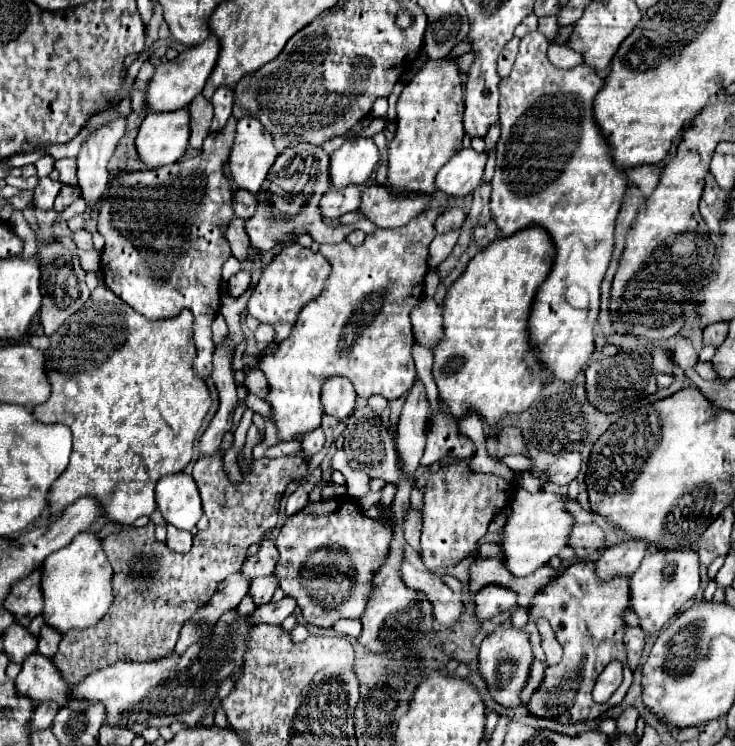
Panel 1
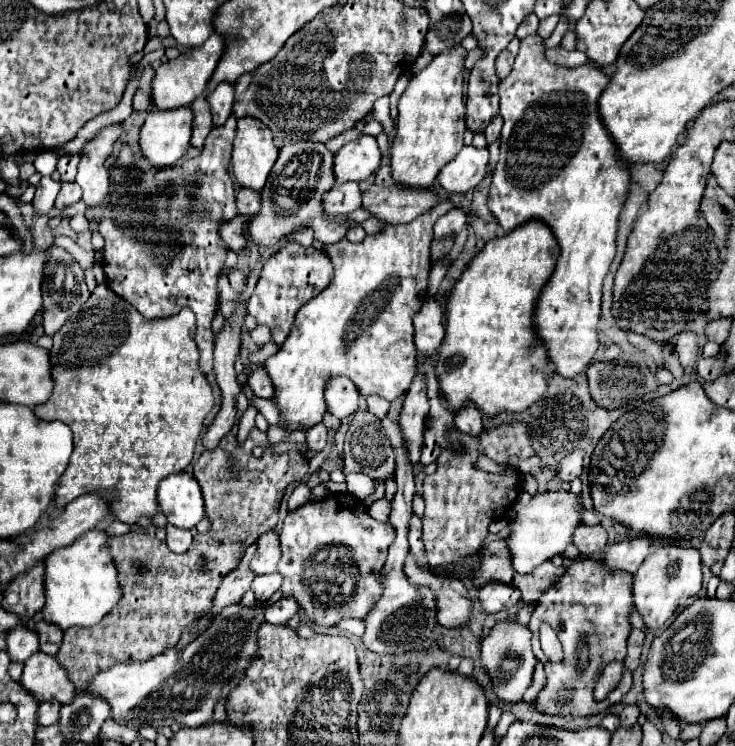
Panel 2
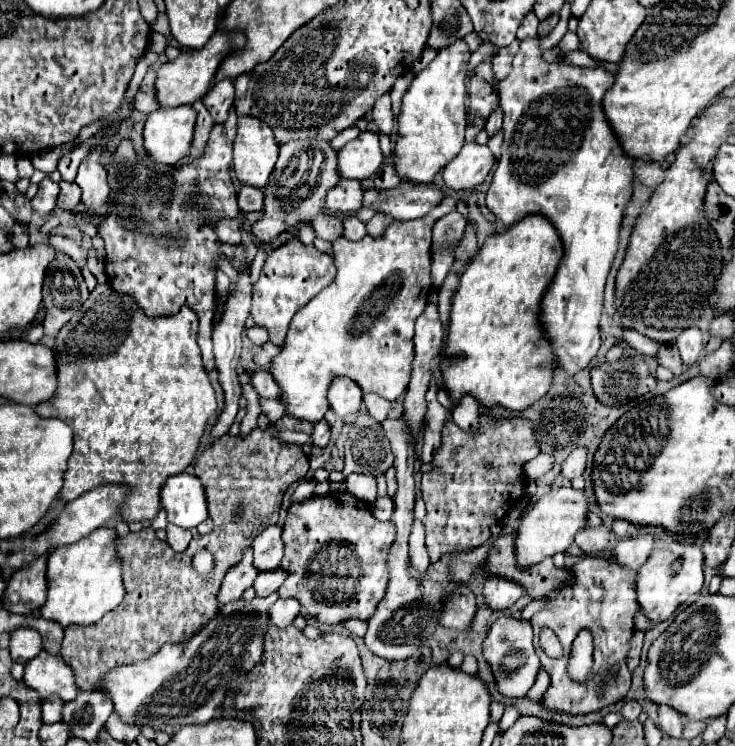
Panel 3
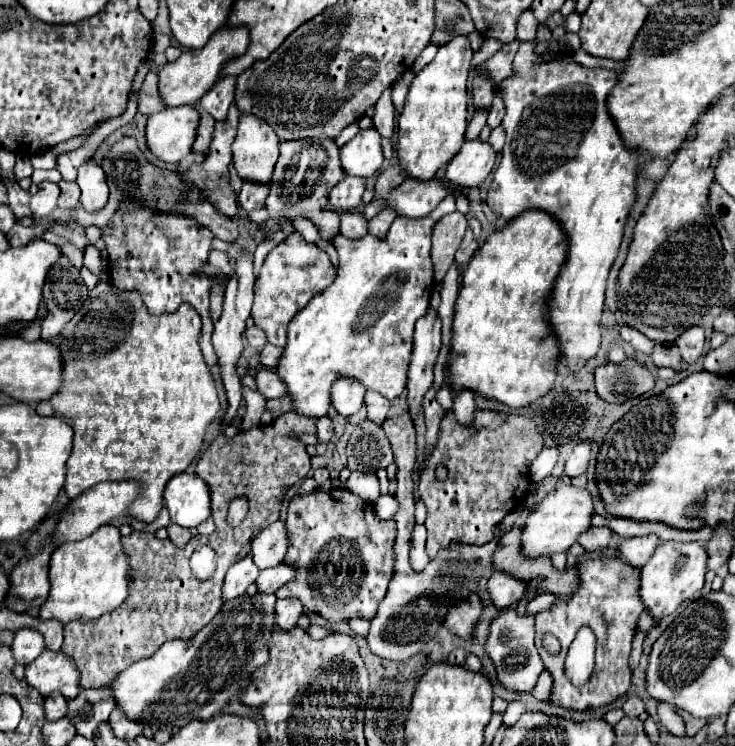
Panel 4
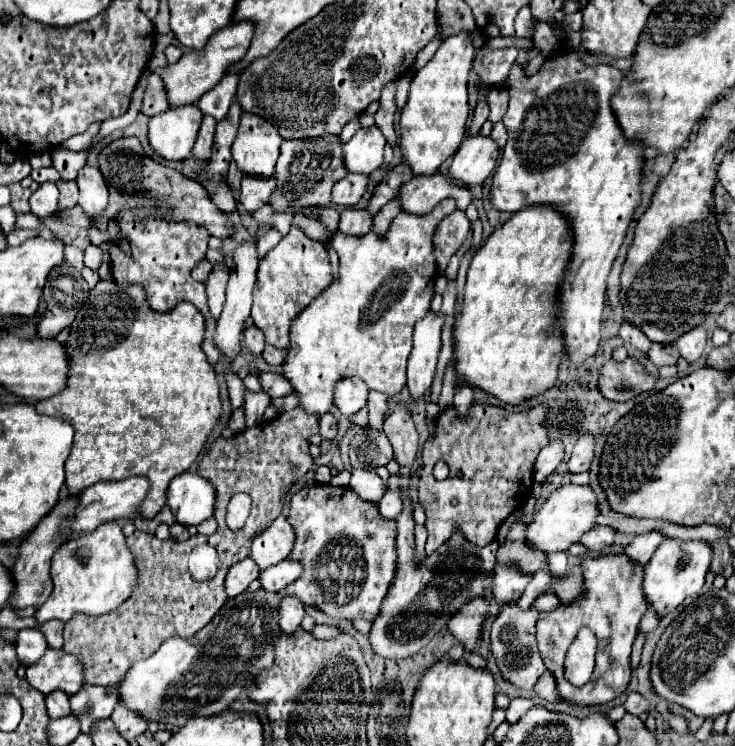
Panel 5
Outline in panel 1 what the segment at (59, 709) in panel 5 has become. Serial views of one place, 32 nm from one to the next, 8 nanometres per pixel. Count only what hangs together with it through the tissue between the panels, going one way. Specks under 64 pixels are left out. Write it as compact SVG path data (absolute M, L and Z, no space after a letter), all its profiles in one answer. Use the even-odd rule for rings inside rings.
M40 702L36 704L36 710L34 710L34 716L32 716L32 730L42 730L42 728L48 728L58 712L58 704L52 704L52 702Z

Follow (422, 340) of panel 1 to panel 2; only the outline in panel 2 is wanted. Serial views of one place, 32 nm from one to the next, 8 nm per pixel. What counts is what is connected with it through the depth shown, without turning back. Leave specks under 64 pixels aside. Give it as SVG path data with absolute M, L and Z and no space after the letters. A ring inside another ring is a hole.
M426 298L420 312L413 318L414 344L418 354L424 354L428 358L434 358L442 340L444 340L444 321L440 304Z

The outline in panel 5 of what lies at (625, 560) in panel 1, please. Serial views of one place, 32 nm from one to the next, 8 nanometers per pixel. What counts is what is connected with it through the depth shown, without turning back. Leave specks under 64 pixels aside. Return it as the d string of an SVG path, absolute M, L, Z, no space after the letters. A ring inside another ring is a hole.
M646 532L646 534L640 534L640 536L636 536L626 548L624 548L624 552L632 558L632 560L636 560L636 562L640 562L640 564L646 564L650 558L652 558L652 552L656 552L656 548L660 546L660 542L664 540L664 534L662 532Z

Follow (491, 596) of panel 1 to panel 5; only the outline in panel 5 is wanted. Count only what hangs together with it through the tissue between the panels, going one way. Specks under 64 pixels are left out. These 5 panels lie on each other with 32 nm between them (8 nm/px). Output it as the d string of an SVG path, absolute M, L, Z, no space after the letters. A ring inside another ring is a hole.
M496 564L494 582L492 582L492 590L494 590L496 600L500 604L516 602L532 578L534 578L532 574L520 572L518 568L512 568L512 564Z

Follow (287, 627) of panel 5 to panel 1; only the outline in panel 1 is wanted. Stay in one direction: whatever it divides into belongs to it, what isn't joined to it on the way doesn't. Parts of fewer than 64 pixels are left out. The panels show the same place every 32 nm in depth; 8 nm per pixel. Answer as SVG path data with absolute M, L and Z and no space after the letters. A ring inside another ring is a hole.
M282 598L280 602L270 602L266 606L258 606L252 614L250 624L282 624L296 608L296 602L292 598Z

